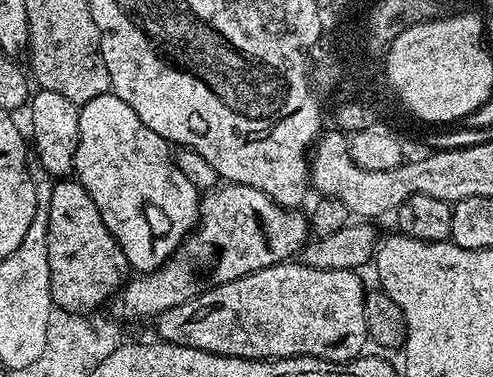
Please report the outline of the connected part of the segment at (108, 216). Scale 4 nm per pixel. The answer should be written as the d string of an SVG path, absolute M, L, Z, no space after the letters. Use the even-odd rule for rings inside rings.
M111 92L94 96L94 100L80 107L74 178L82 184L82 188L86 188L86 192L90 192L90 200L94 200L106 228L110 228L129 267L136 272L147 272L163 266L181 242L192 233L200 217L201 191L196 190L194 184L182 176L182 172L178 172L169 142L158 136L158 132L146 128L146 124L138 120L134 108Z

